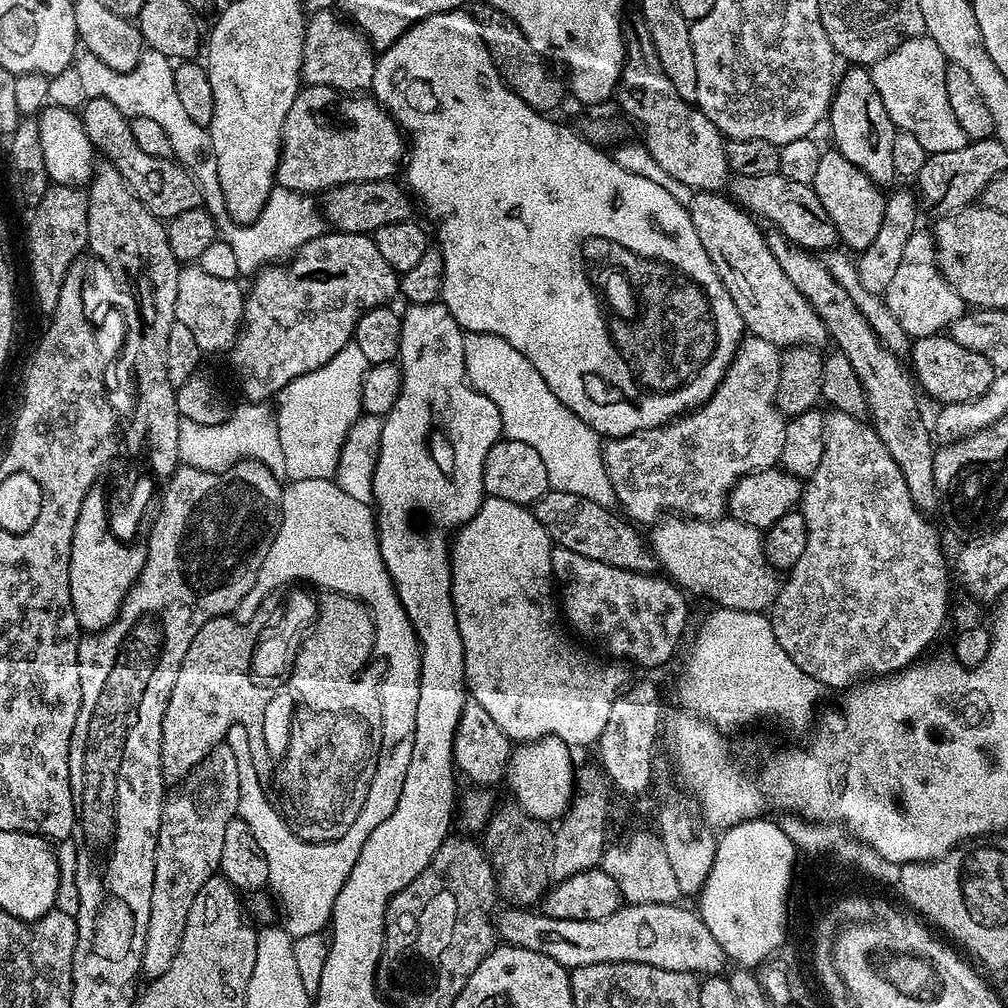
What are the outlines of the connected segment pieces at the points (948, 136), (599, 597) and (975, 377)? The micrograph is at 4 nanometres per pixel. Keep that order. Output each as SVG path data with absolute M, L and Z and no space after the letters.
M925 34L901 39L895 48L891 48L870 68L874 87L882 97L882 106L886 106L886 114L890 114L899 131L914 134L929 154L946 150L957 152L970 143L966 130L958 126L950 97L946 95L948 66L948 59L942 50L938 50L938 42Z
M559 546L552 549L552 575L558 585L558 600L562 605L563 619L570 628L572 623L571 631L576 631L575 635L581 641L593 640L612 655L609 657L633 660L644 668L656 668L675 654L676 647L680 644L680 635L688 624L689 597L671 579L651 572L631 572L618 566L606 566Z
M948 334L915 337L910 344L911 356L919 387L940 400L941 405L976 400L990 390L990 382L994 382L998 374L997 368L985 356L974 350L966 350L966 346L958 346L958 342L954 342Z

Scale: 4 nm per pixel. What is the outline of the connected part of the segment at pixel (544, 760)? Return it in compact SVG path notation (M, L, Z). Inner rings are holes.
M543 736L540 740L521 743L513 751L508 759L506 784L512 787L512 796L517 800L513 801L521 812L545 822L556 822L564 816L574 796L572 752L573 749L556 736Z

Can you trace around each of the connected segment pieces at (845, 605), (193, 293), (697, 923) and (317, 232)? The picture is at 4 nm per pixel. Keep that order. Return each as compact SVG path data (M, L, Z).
M832 410L824 417L824 449L822 450L822 462L818 462L818 470L814 470L812 476L807 477L806 483L802 488L802 511L806 518L806 551L802 553L802 558L798 558L798 562L787 573L786 579L780 588L780 593L776 596L776 602L770 609L770 619L773 624L774 635L778 638L778 643L782 646L782 649L786 650L786 653L793 659L795 665L799 666L802 671L806 673L810 678L814 679L823 686L828 688L840 688L844 690L849 687L863 672L872 672L873 677L880 678L885 674L891 674L901 671L905 666L911 665L914 661L917 661L932 644L932 639L939 634L944 628L944 620L949 619L950 616L950 603L948 604L948 568L950 572L950 564L944 561L944 548L940 545L940 536L936 533L934 525L928 521L929 517L925 513L921 512L919 506L914 502L914 498L910 498L910 486L906 486L906 478L902 478L902 470L898 470L898 462L894 462L894 458L890 458L890 450L886 450L886 446L882 442L882 438L878 438L875 428L871 423L865 422L859 416L851 416L850 414L842 414L841 412Z
M199 266L181 267L176 286L176 322L190 330L201 353L231 349L234 333L244 318L245 293L238 285L236 280L214 278L214 274L206 274Z
M626 904L609 918L600 920L562 919L546 916L529 909L508 908L497 917L497 935L509 947L531 950L553 958L566 969L600 965L602 962L638 962L640 965L656 966L674 970L675 973L690 973L695 976L721 975L728 966L722 946L714 939L710 928L702 922L699 913L688 910L682 904Z
M279 186L273 188L266 206L252 224L236 224L226 233L230 250L234 250L234 259L238 261L240 276L246 278L261 268L279 265L296 255L306 242L322 235L326 220L311 195L291 192Z

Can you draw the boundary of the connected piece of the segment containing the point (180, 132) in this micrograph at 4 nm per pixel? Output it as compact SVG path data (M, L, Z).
M146 50L129 72L110 70L104 62L98 62L92 54L81 51L74 60L74 73L87 99L102 98L119 108L128 118L158 122L158 126L170 140L170 150L176 163L181 164L196 180L200 199L213 220L220 222L227 215L222 186L218 182L218 162L214 158L214 142L210 142L207 127L195 124L185 113L174 86L174 64L167 56Z

